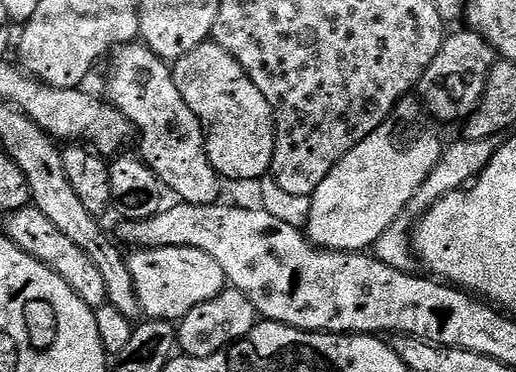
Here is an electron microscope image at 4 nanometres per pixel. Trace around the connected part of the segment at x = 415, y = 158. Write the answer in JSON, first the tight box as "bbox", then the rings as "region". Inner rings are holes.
{"bbox":[305,123,444,252],"region":[[[394,123],[382,124],[365,142],[357,142],[329,174],[325,174],[325,182],[317,186],[317,190],[310,197],[311,209],[306,219],[305,235],[311,243],[319,248],[328,248],[330,252],[363,252],[374,246],[383,234],[410,209],[411,199],[418,194],[419,188],[431,171],[443,159],[444,142],[439,141],[435,132],[419,132],[415,140],[402,144],[395,133]]]}

